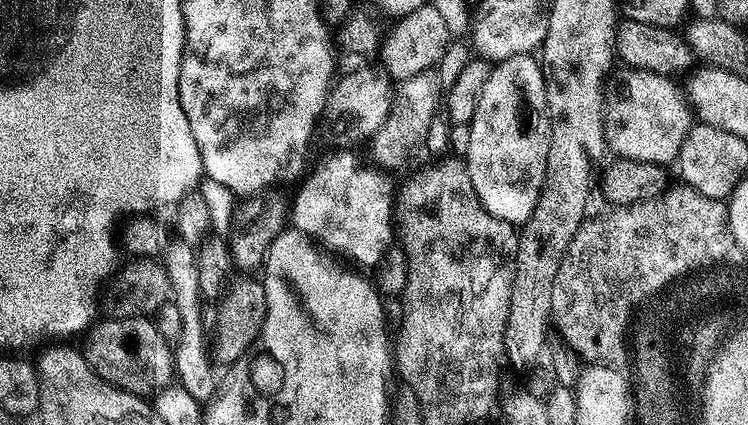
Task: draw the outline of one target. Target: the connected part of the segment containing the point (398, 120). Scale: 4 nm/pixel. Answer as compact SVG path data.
M424 70L406 80L401 81L393 91L392 102L386 121L370 138L373 161L388 170L403 164L412 152L423 145L428 123L442 100L442 84L438 80L437 71Z

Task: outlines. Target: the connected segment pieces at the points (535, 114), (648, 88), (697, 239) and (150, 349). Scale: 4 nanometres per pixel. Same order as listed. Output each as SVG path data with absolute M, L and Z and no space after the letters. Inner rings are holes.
M518 54L493 63L488 69L486 86L478 98L478 106L472 115L472 123L467 125L468 156L466 163L470 182L478 202L494 218L522 226L534 214L540 188L546 174L546 154L550 146L548 137L548 115L546 114L546 90L544 89L544 69L539 59L532 54Z
M627 66L621 67L621 72L617 71L611 77L610 83L607 85L604 93L604 142L607 151L612 151L621 160L637 160L638 162L654 162L655 164L663 164L665 166L671 165L675 161L676 155L680 153L682 142L686 138L686 134L691 130L694 123L694 113L692 105L688 103L688 97L685 89L676 85L677 81L671 76L663 76L662 74L654 74L646 70L638 70L637 68L629 68Z
M670 186L653 200L639 200L637 204L617 207L609 220L585 219L564 251L552 283L550 320L558 336L567 336L583 354L602 356L605 363L620 364L623 360L621 337L626 321L633 317L633 303L659 288L665 280L684 272L685 268L729 255L730 233L725 201L706 198L687 186L679 187Z
M143 316L101 319L83 337L84 360L106 382L135 396L155 397L173 383L173 345L159 333L155 323Z

